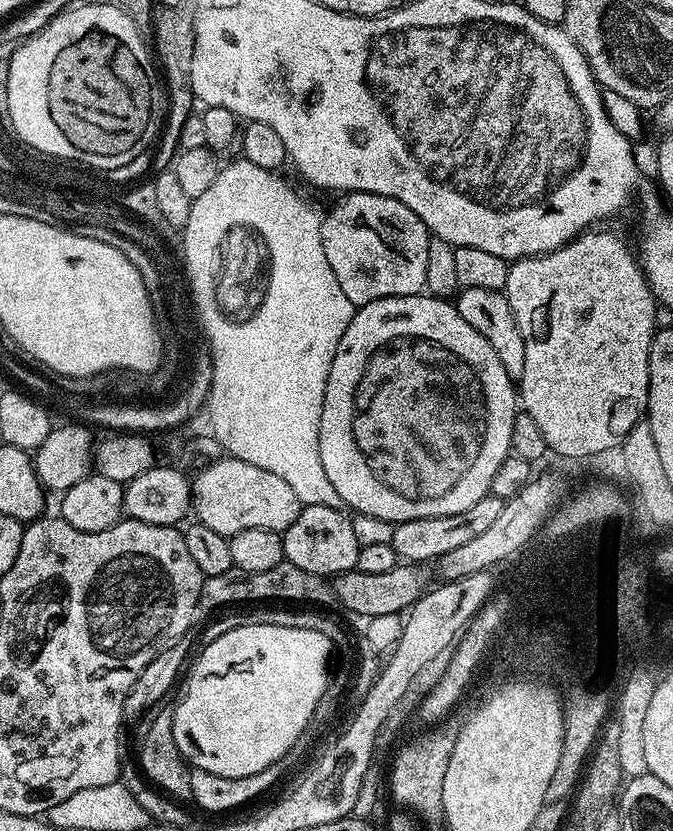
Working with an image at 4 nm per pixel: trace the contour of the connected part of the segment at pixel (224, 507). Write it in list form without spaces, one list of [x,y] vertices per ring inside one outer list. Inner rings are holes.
[[[225,458],[214,462],[208,468],[199,469],[194,480],[194,516],[199,523],[210,526],[210,530],[218,530],[218,534],[231,538],[242,530],[274,530],[283,534],[298,518],[301,510],[300,499],[290,490],[290,482],[282,482],[278,474],[270,474],[270,470],[262,470],[262,466],[250,466],[250,462]]]

